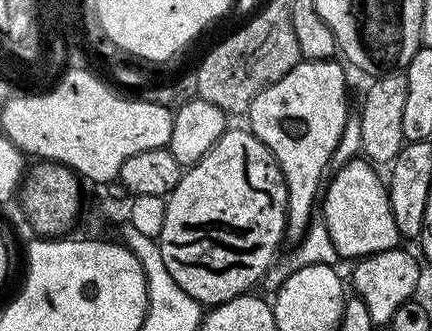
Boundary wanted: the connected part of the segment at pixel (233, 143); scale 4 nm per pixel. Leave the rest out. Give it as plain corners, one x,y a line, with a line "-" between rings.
228,127
222,138
197,163
190,165
184,171
183,177
177,182
177,186
165,199
167,202
165,206
165,222
161,225
161,234
158,239
161,258
165,262
165,270
169,270
169,274
173,278
173,282
177,282
177,286
181,286
181,290
185,290
185,294
192,296
198,304
214,306
229,302
238,296
248,295
254,289
251,287
258,280
260,283
266,277
268,268
276,263
275,251
278,250
279,243
284,243
287,231
287,187
283,181
281,170
273,158
273,154
246,127

